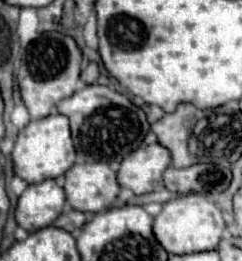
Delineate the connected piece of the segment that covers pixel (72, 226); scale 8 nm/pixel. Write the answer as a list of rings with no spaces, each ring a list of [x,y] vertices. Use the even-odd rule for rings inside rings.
[[[66,208],[66,210],[56,218],[54,226],[56,226],[56,228],[62,228],[62,230],[66,230],[66,232],[70,232],[70,234],[76,234],[76,232],[84,226],[84,222],[86,222],[86,216],[84,216],[82,212],[78,212],[78,210],[74,210],[74,208]]]

